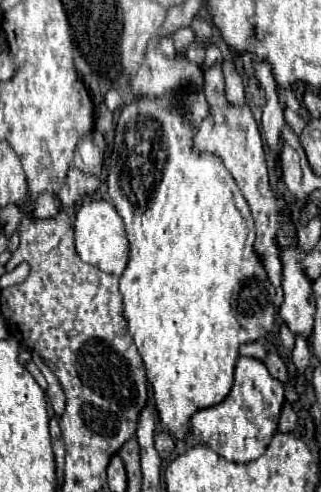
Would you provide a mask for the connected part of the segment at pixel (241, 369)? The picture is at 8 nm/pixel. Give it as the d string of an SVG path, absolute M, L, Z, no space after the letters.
M239 357L235 365L235 383L223 403L193 413L193 437L203 445L211 445L211 449L229 461L255 461L255 457L265 453L271 437L277 431L283 401L283 385L269 375L263 361L253 357Z

